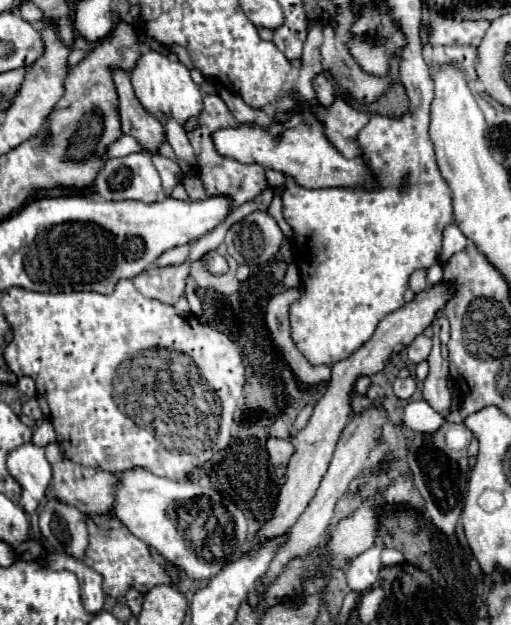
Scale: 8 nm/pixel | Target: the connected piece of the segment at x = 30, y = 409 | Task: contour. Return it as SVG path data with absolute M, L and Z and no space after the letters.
M36 396L28 398L28 402L22 406L22 414L28 416L28 418L32 418L32 420L40 420L42 418L42 410L38 406L38 398Z

